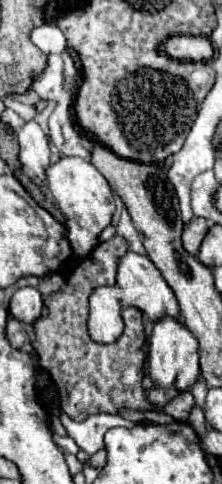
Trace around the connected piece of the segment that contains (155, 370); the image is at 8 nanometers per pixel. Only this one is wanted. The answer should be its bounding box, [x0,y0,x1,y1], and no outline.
[147,318,201,392]

